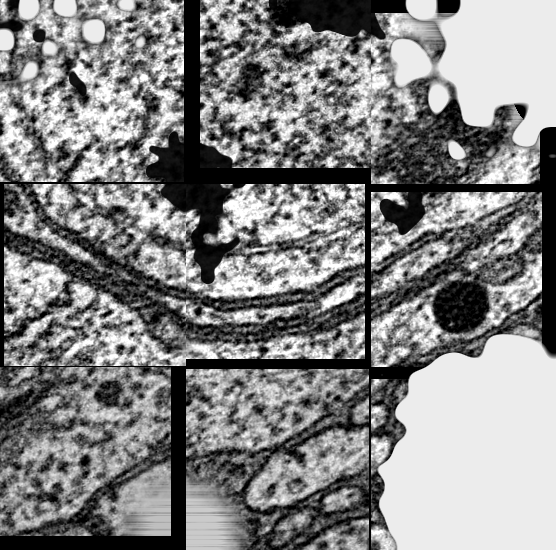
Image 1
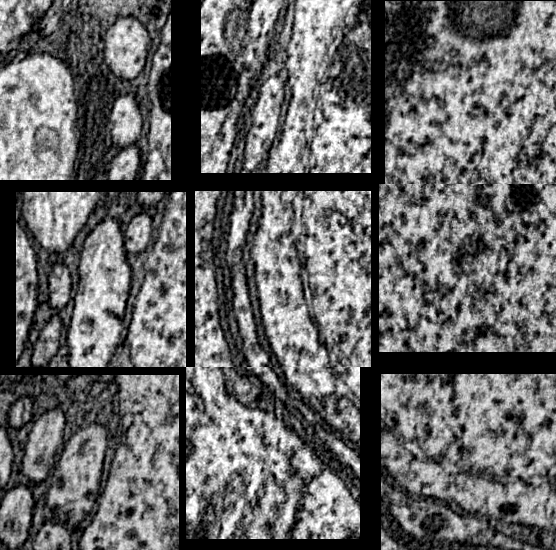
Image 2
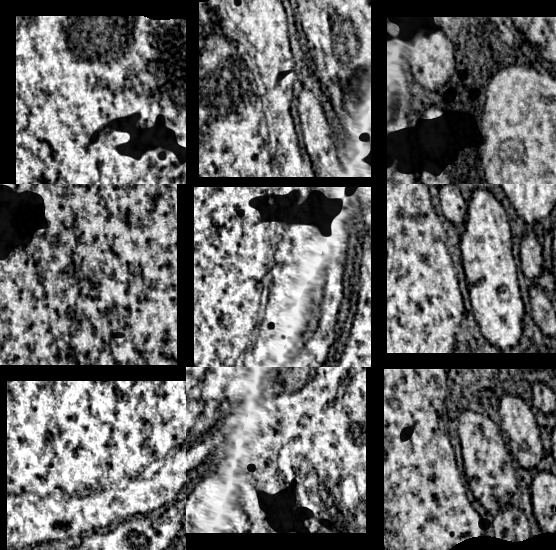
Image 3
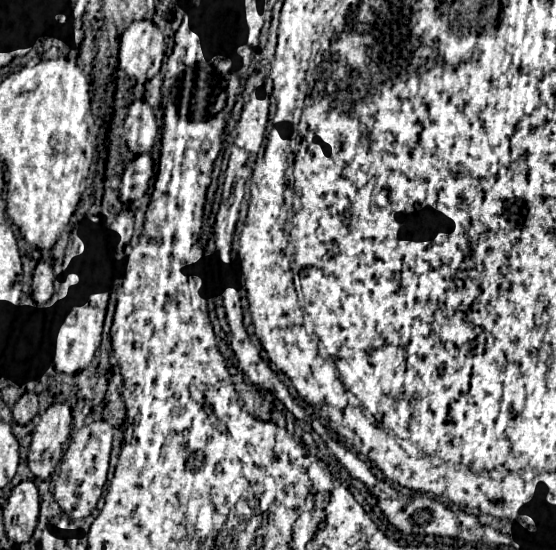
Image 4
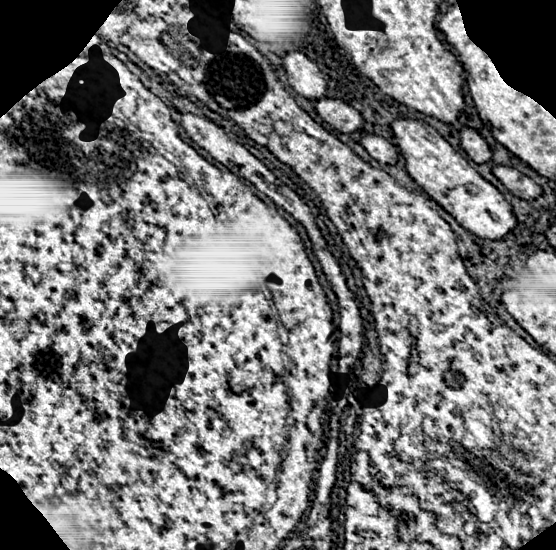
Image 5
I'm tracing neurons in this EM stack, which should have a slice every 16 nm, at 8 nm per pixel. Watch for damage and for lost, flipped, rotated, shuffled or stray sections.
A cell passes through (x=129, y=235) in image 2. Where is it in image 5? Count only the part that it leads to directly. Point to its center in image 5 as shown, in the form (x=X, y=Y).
(x=380, y=148)

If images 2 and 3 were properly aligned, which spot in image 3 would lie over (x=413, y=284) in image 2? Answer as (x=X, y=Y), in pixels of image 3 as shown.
(x=138, y=307)

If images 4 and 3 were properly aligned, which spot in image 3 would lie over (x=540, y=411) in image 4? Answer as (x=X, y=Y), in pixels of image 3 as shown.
(x=19, y=434)

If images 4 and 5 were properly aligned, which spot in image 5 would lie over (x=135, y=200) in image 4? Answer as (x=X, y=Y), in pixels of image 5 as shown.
(x=350, y=131)

